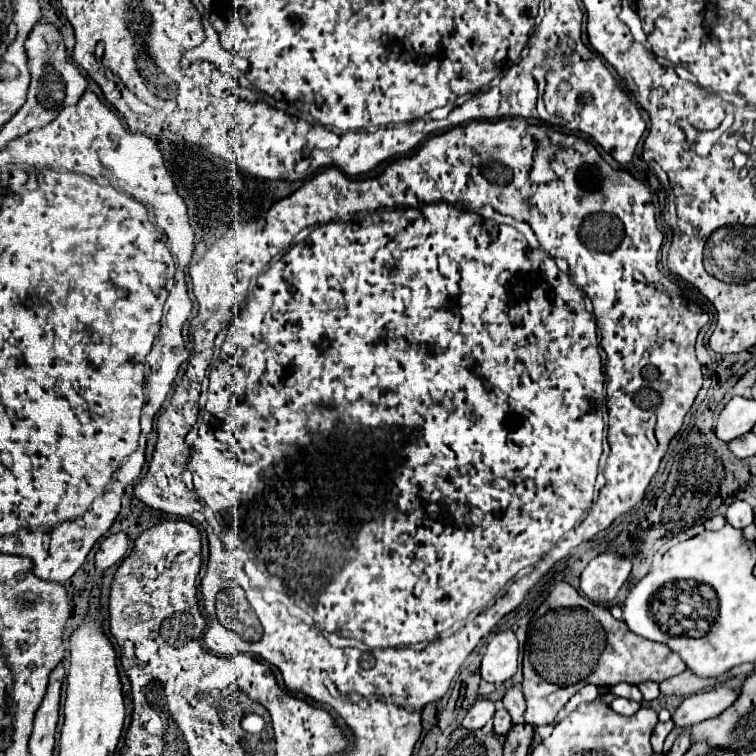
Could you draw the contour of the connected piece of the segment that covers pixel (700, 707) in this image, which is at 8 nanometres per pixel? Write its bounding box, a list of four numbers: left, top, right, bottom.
[671,685,737,727]

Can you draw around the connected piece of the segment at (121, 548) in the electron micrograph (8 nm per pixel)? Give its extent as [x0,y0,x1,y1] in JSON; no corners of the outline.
[95,533,129,569]

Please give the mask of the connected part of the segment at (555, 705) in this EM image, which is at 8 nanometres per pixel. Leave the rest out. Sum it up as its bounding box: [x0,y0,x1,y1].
[523,581,685,727]

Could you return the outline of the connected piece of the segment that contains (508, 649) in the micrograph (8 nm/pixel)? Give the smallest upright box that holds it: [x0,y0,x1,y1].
[481,631,519,685]

